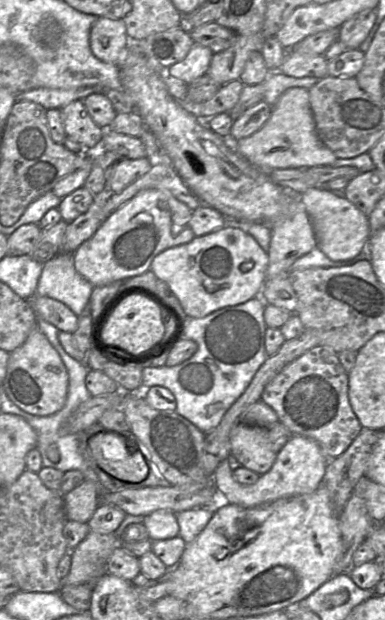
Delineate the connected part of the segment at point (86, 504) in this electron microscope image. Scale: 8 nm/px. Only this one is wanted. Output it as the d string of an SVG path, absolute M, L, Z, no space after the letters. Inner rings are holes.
M83 480L63 497L66 518L87 523L100 502L101 494L102 489L97 482Z

